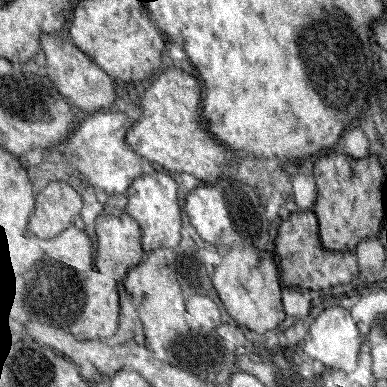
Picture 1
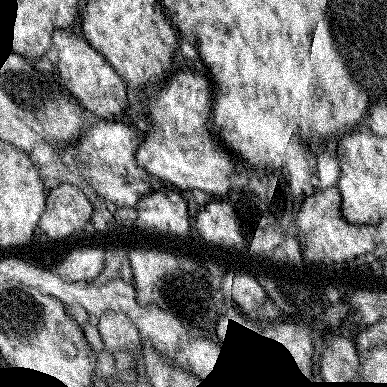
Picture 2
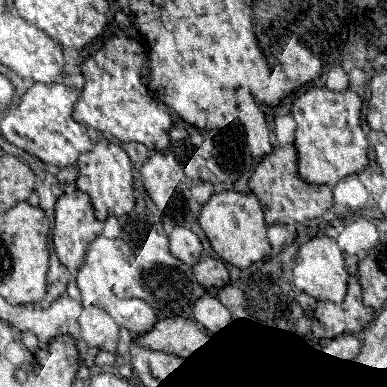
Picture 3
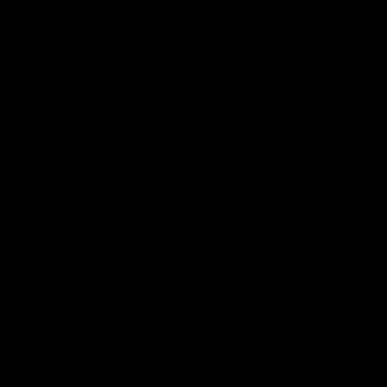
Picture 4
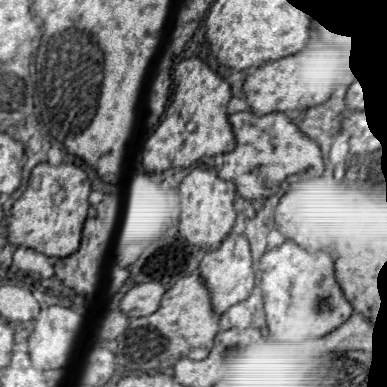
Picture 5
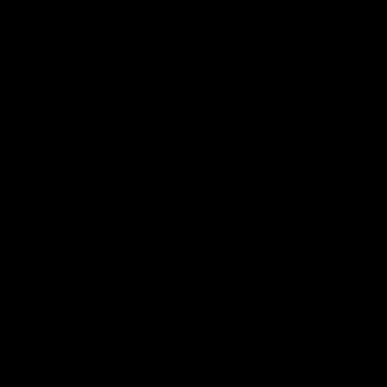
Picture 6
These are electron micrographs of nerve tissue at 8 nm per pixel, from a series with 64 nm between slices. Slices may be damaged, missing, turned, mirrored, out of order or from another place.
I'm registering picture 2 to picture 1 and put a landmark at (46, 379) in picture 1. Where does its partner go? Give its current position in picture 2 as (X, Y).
(33, 315)

